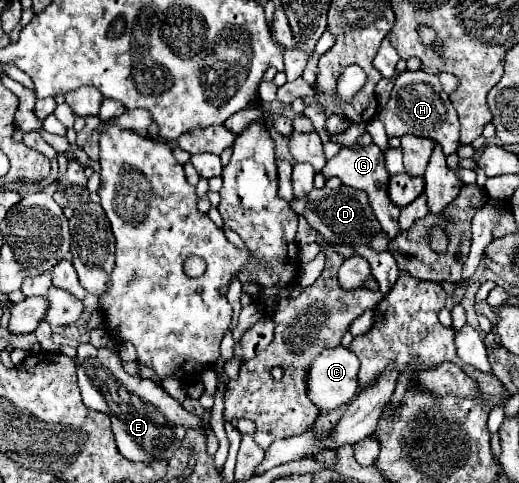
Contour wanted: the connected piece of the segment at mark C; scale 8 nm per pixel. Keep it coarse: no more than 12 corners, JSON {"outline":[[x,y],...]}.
{"outline":[[332,347],[310,365],[308,397],[336,409],[358,391],[360,361]]}

